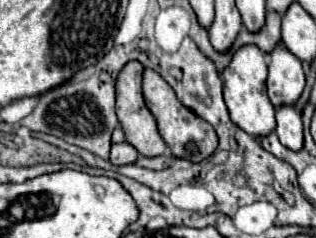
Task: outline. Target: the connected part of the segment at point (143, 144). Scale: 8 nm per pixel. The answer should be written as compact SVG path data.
M129 61L119 77L117 77L117 103L115 103L115 111L117 111L117 119L123 127L123 133L125 133L125 141L129 145L133 145L139 155L145 155L145 157L157 157L157 155L163 155L167 145L165 141L161 139L159 131L157 131L157 123L153 119L153 115L149 113L149 109L145 107L145 101L143 101L143 95L141 95L141 77L143 77L143 65L139 61Z

